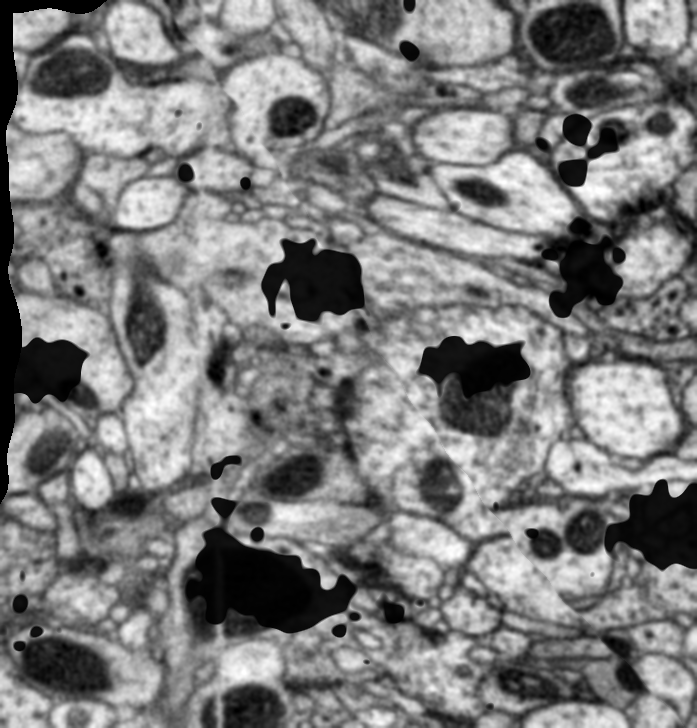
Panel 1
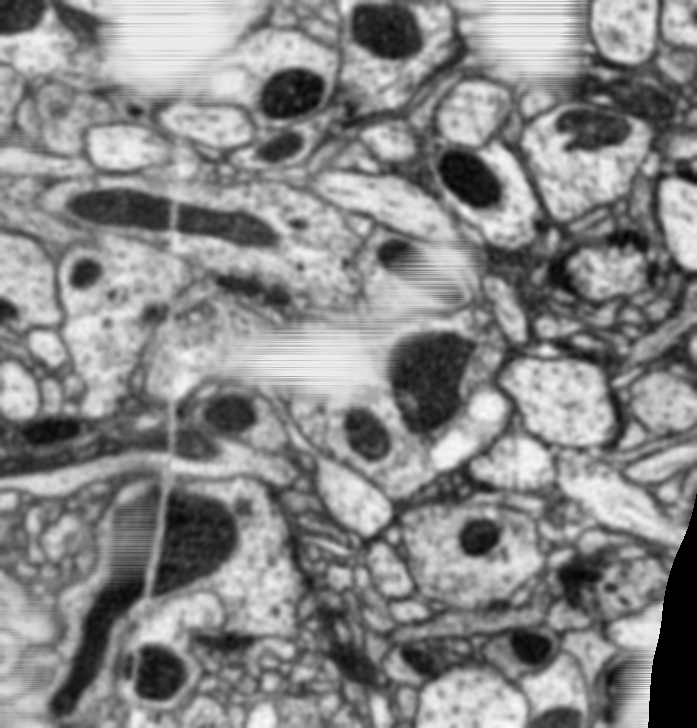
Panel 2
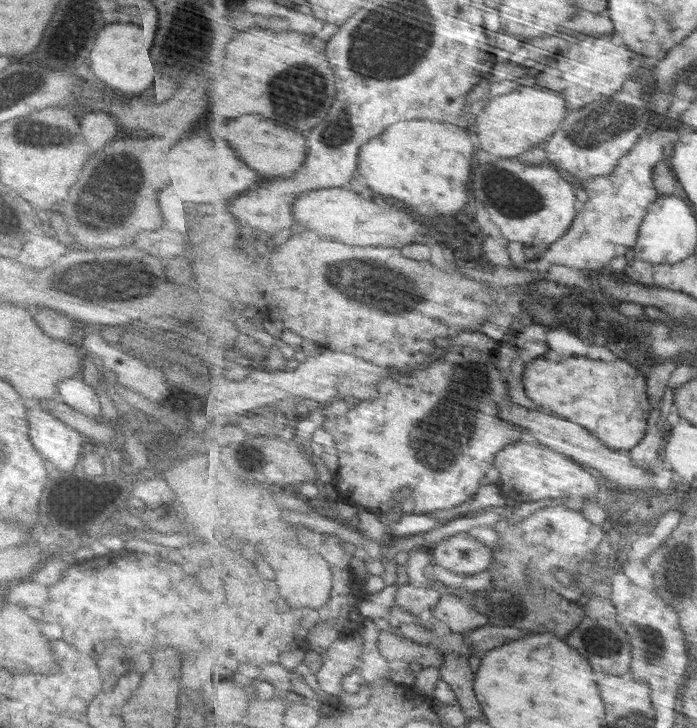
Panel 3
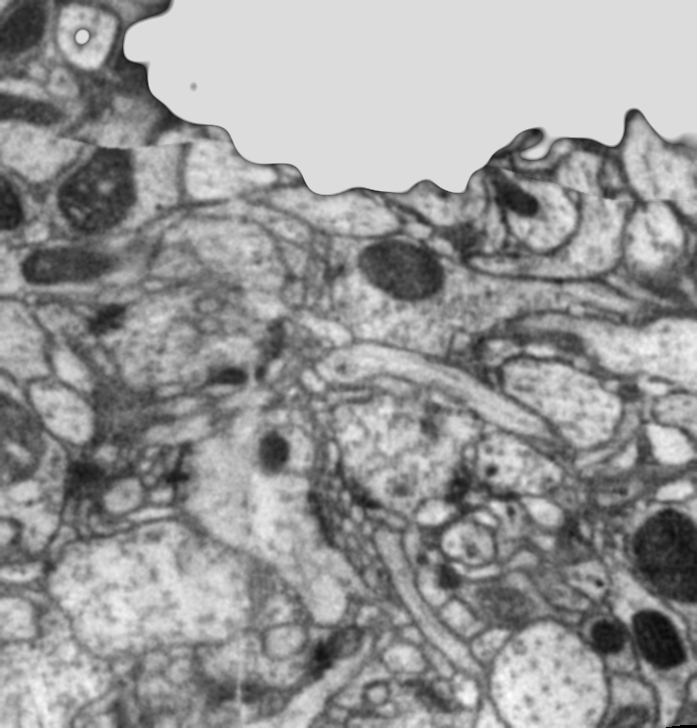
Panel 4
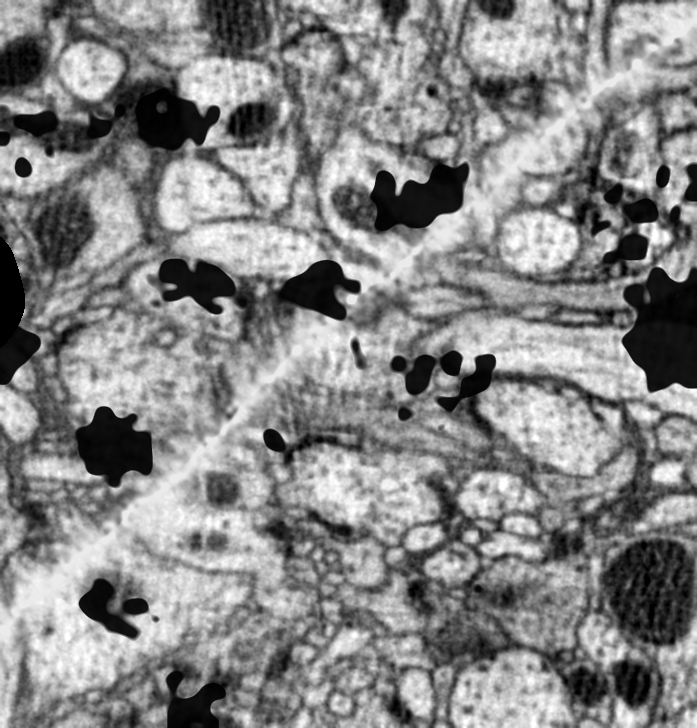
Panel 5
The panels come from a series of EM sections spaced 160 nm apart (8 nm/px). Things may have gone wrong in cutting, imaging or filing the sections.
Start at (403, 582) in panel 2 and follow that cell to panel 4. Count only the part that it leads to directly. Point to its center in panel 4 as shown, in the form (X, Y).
(470, 541)

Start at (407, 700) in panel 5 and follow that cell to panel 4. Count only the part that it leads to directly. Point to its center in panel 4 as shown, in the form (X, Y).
(465, 687)

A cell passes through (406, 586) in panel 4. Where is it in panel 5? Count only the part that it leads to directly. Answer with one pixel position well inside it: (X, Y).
(364, 563)

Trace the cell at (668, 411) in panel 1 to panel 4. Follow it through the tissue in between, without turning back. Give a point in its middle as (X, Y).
(582, 412)

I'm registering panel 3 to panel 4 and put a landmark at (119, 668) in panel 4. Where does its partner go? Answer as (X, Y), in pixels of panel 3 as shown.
(104, 692)

